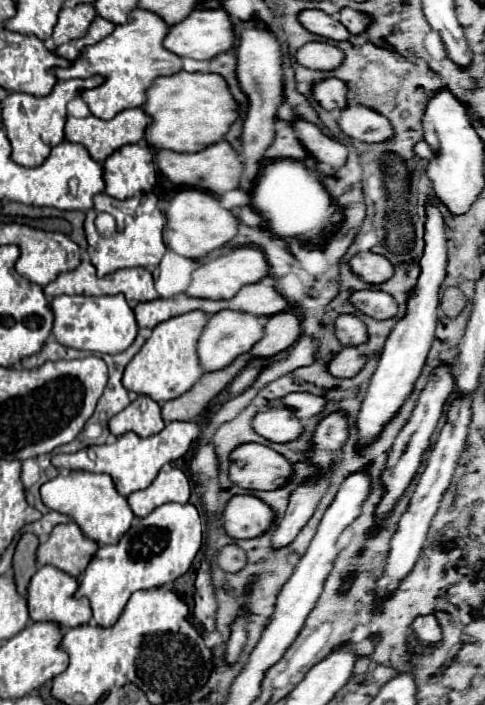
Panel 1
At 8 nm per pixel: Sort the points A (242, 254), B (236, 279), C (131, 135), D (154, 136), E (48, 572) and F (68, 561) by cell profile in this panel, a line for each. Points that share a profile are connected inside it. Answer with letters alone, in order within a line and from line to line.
A B
C
D
E
F

